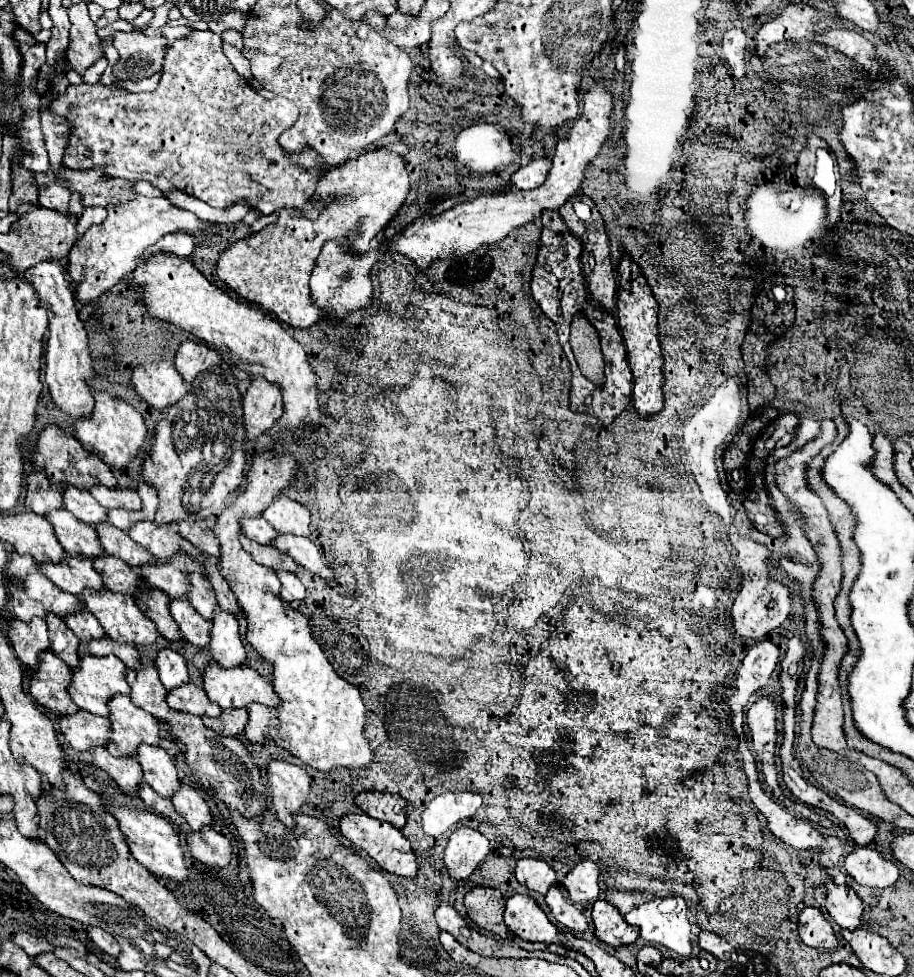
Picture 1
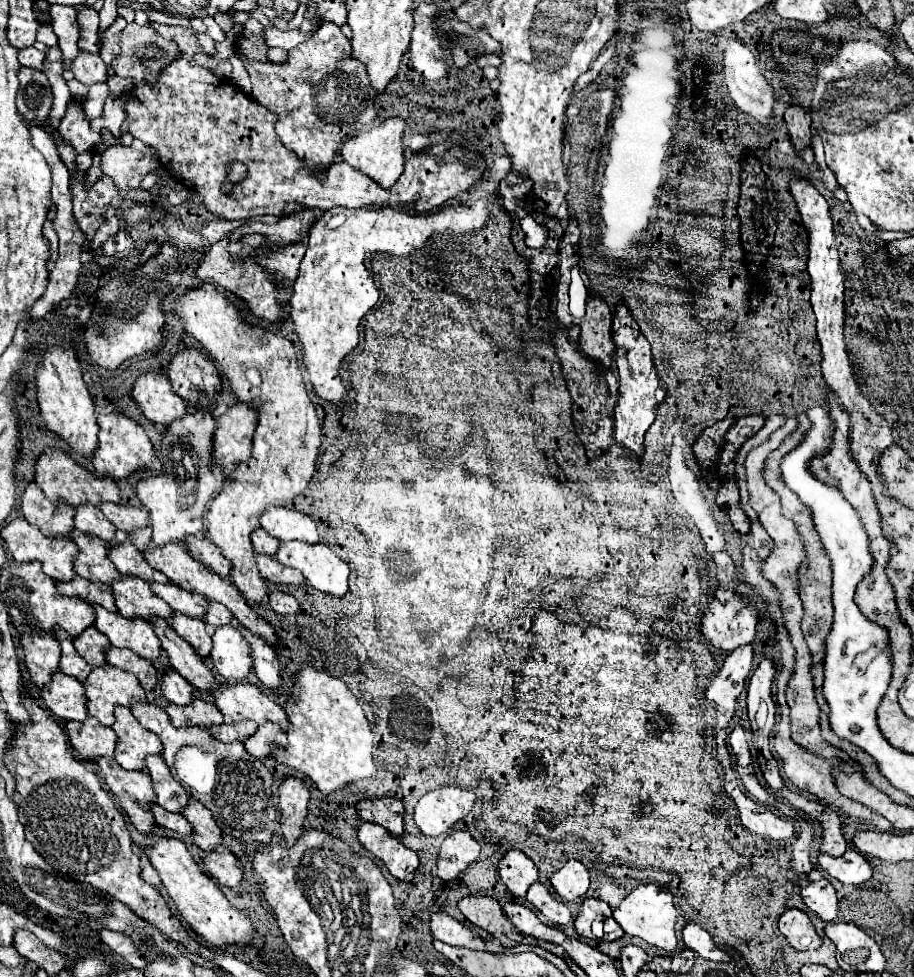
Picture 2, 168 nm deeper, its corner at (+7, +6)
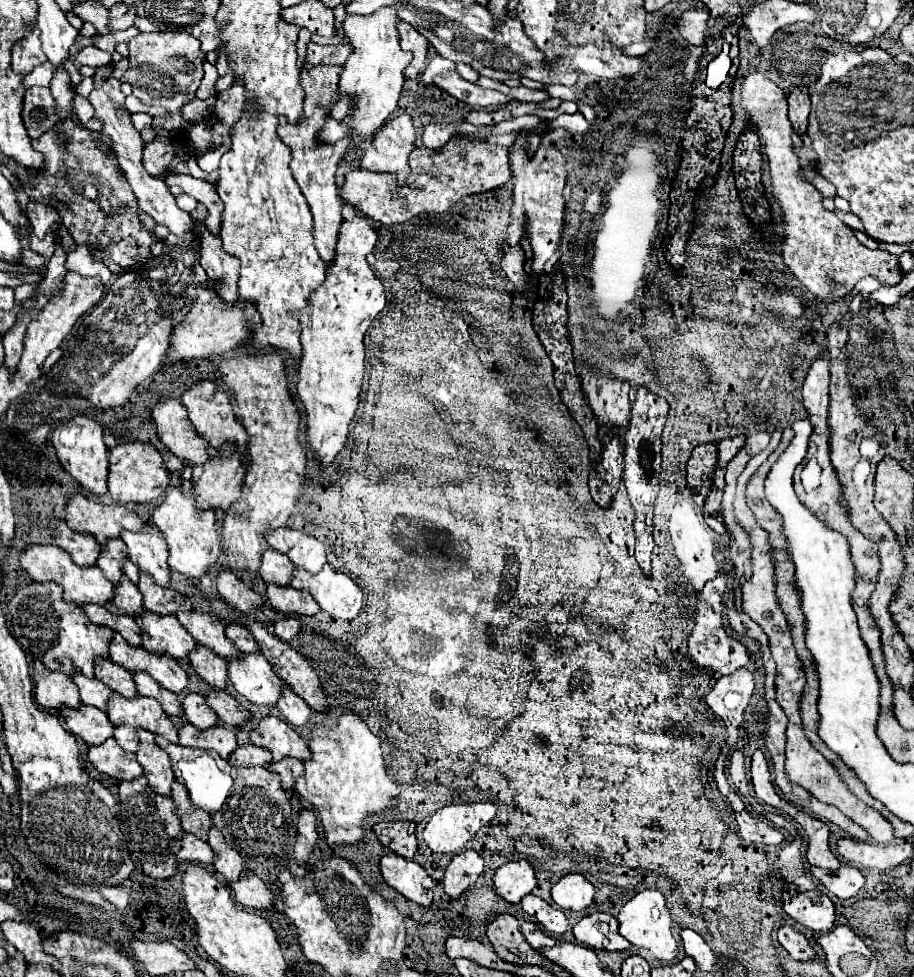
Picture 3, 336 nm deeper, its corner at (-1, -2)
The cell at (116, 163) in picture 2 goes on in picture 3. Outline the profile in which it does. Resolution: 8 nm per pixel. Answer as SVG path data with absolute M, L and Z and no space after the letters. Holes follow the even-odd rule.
M156 137L152 143L144 147L144 169L148 171L148 175L162 177L168 171L172 159L174 147L168 137Z

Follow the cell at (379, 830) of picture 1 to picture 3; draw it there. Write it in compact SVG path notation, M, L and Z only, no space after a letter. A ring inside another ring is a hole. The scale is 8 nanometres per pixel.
M388 851L380 859L380 869L386 883L396 891L400 891L406 899L416 901L424 907L430 905L434 883L426 873L426 869L420 867L416 861L404 859L394 851Z

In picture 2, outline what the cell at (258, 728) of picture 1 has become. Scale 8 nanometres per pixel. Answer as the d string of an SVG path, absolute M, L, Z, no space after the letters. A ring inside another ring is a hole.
M264 723L258 727L256 735L252 739L244 741L244 747L250 755L254 755L256 759L264 761L268 757L272 757L272 749L276 747L286 747L288 739L286 733L280 731L280 727L276 727L274 723Z

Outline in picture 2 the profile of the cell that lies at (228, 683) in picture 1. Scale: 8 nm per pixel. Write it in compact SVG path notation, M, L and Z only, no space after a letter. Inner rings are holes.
M238 683L238 685L222 685L220 691L214 695L216 707L234 723L240 721L256 721L258 725L272 721L282 727L282 731L290 729L290 721L284 709L264 695L252 683Z

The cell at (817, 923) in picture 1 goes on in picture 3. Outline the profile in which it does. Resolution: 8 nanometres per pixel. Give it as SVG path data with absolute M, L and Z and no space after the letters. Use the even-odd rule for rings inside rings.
M784 925L778 929L778 941L782 943L782 947L796 959L796 961L812 961L816 957L814 947L810 945L810 939L802 933L796 931L790 925Z

